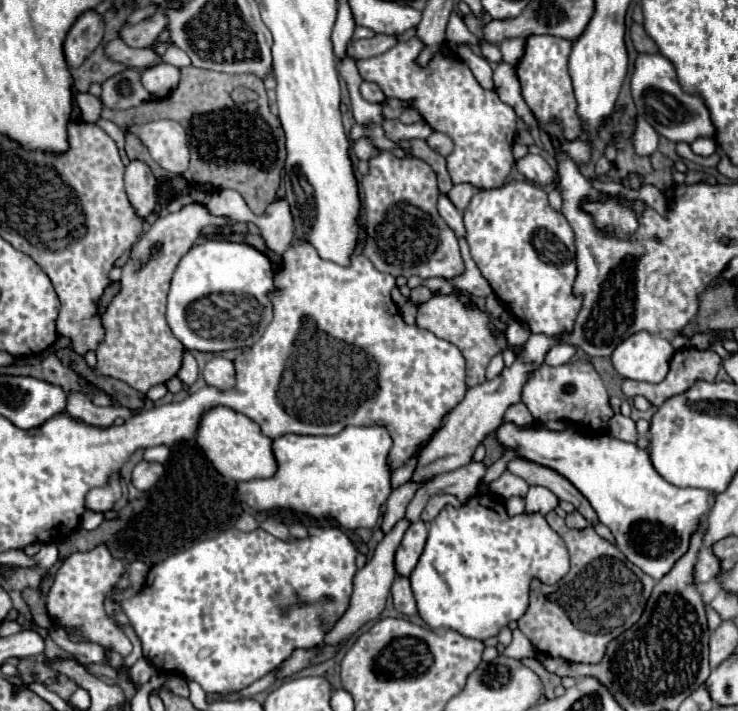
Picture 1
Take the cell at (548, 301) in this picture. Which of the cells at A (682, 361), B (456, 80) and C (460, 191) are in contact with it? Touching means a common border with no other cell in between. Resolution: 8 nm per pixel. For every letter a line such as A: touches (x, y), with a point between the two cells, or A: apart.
A: apart
B: touches (494, 188)
C: touches (470, 200)

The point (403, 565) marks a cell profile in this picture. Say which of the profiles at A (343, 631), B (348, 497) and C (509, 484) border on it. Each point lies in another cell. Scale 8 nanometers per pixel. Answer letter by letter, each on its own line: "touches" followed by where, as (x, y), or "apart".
A: touches (397, 549)
B: apart
C: apart

